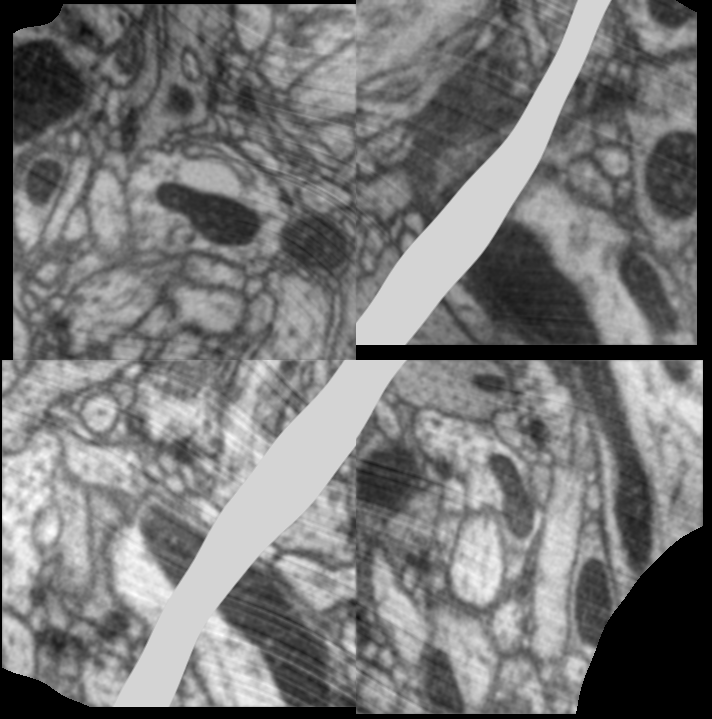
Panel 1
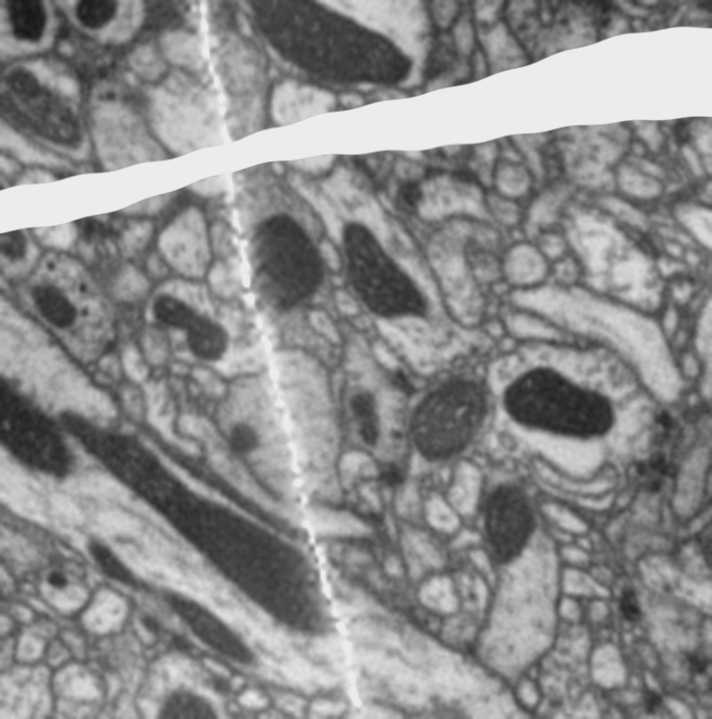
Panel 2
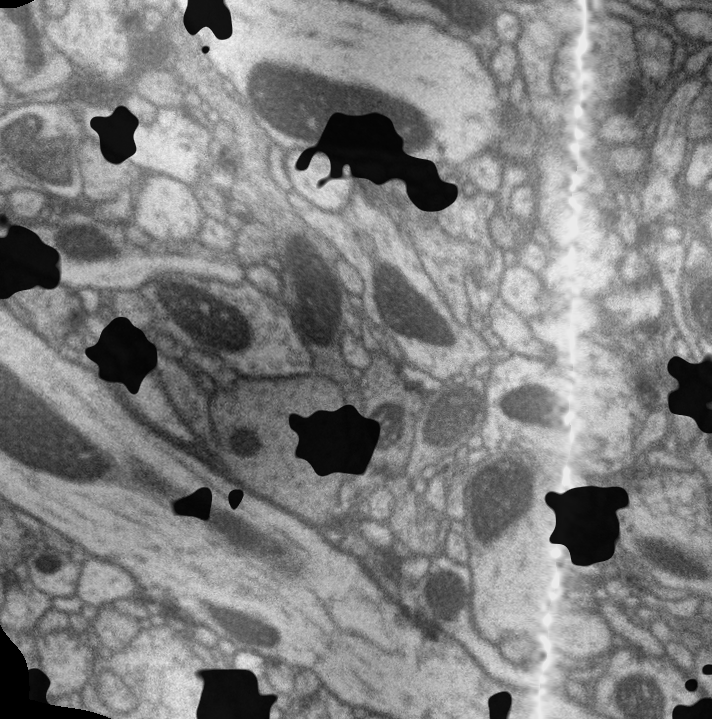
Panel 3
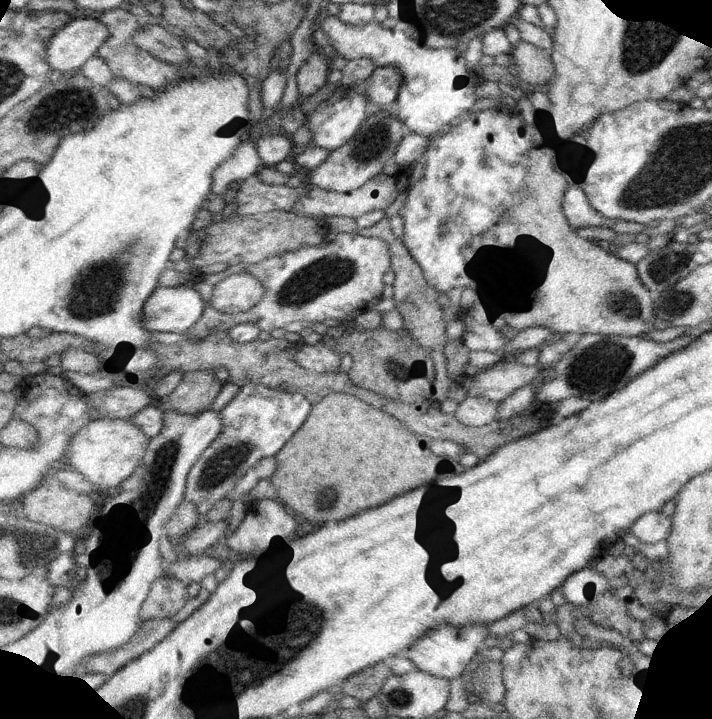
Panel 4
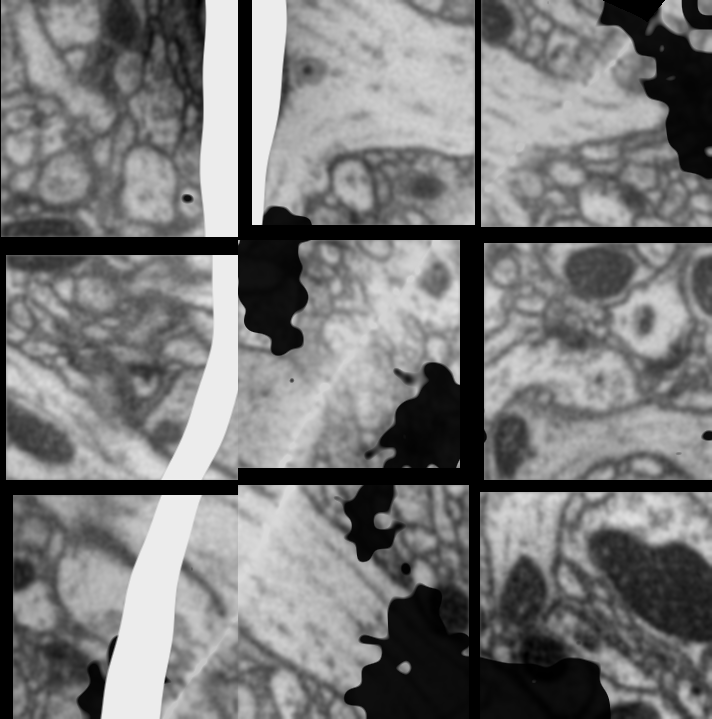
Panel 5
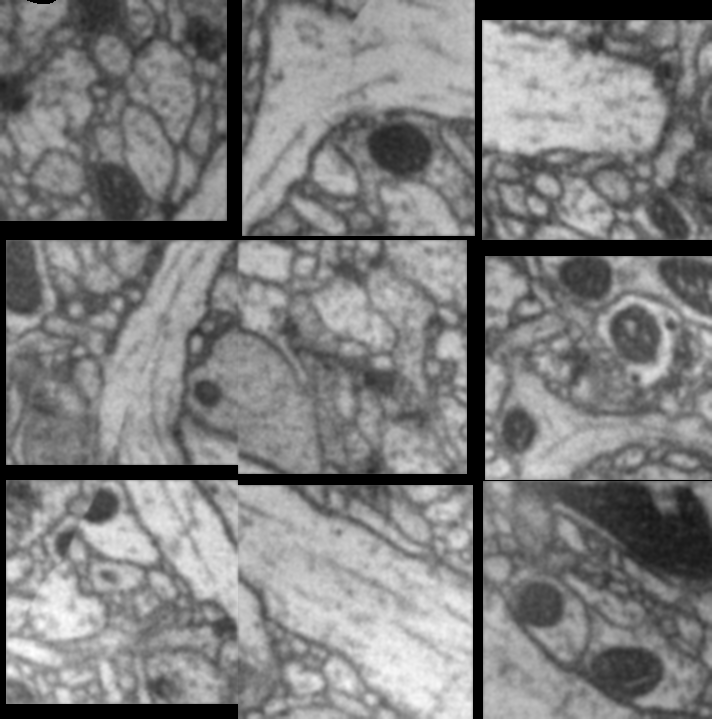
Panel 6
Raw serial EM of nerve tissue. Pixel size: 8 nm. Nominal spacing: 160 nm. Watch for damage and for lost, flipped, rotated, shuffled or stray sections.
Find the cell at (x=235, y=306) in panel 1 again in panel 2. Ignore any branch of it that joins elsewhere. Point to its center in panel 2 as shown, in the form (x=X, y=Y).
(x=635, y=338)

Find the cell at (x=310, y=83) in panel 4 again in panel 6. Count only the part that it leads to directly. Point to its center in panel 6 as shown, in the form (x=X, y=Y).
(x=610, y=181)

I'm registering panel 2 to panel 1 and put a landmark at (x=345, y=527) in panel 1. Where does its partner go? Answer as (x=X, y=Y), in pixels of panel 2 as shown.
(x=305, y=191)

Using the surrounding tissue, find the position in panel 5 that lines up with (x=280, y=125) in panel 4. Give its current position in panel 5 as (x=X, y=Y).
(x=586, y=166)

